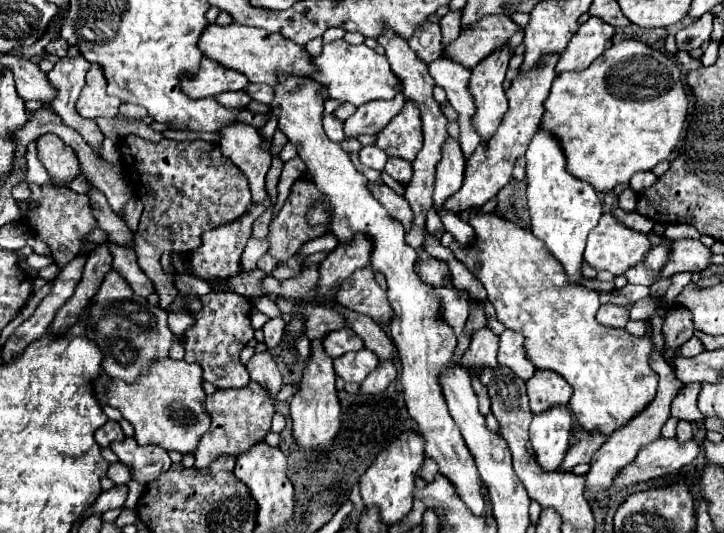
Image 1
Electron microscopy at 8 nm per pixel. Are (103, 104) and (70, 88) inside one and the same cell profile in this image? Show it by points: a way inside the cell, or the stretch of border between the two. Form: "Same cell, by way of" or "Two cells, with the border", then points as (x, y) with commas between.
Two cells, with the border (91, 63), (89, 72), (85, 77), (86, 85), (82, 88), (80, 97), (76, 102), (76, 110), (82, 118), (98, 120)

